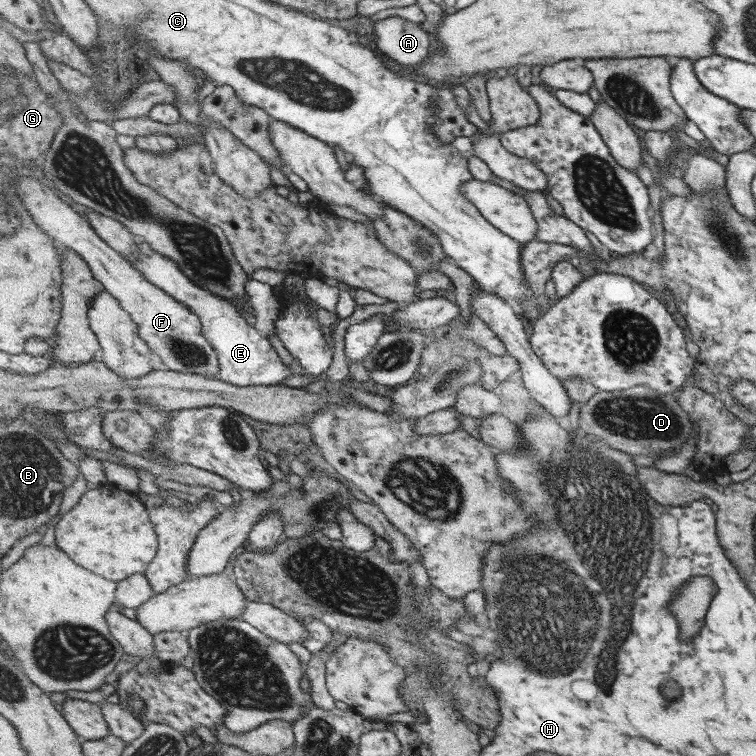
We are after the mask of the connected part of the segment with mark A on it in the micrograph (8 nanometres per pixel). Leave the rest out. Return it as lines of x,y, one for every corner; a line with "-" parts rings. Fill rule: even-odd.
392,16
375,22
373,32
381,54
397,64
417,66
432,53
432,40
422,23

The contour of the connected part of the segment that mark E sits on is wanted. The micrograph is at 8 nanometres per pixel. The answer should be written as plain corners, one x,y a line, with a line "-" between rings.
139,240
139,258
132,262
151,284
164,290
173,299
189,306
201,318
207,340
217,349
220,357
220,380
241,387
277,386
293,371
284,363
272,341
251,321
247,320
229,300
209,289
197,286
173,259
155,252
147,241

